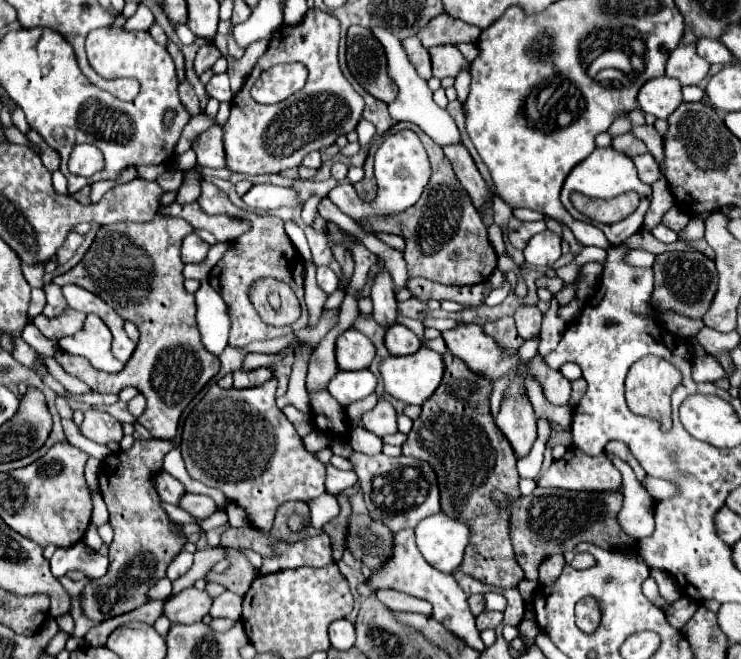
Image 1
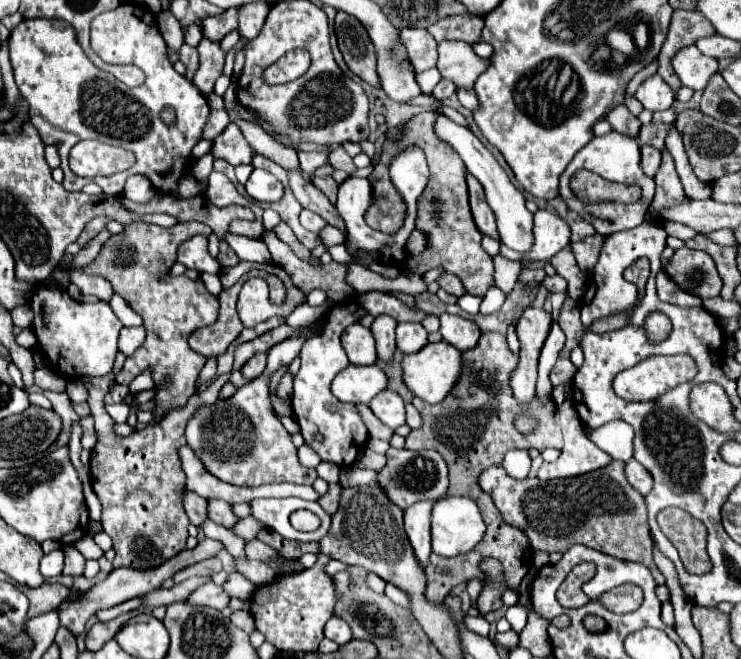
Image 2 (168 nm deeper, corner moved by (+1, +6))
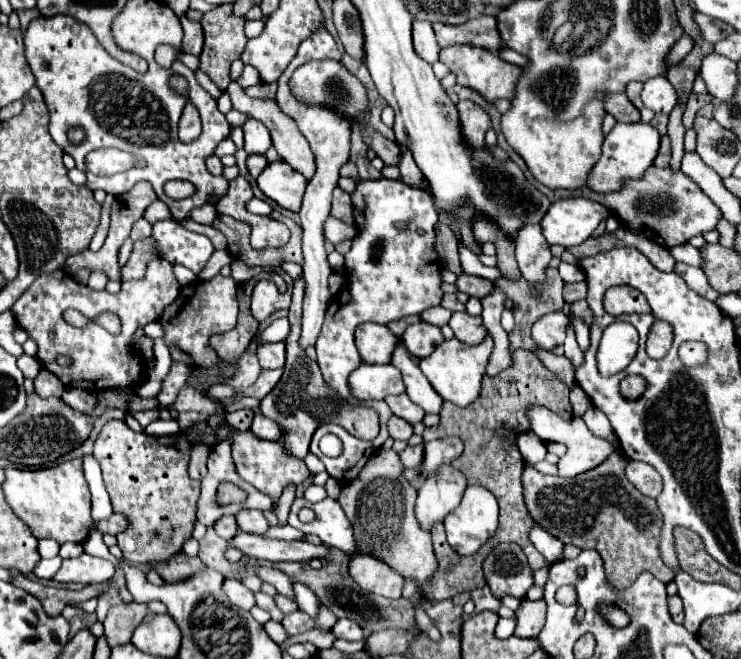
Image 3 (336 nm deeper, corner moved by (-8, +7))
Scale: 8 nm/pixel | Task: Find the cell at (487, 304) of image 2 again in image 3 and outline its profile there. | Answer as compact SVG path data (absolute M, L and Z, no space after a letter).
M489 335L486 336L483 343L471 347L461 343L459 339L449 339L445 343L441 343L441 347L435 349L433 355L421 359L419 367L423 371L423 375L429 379L429 383L433 385L433 389L445 399L451 401L459 407L467 407L469 403L473 403L479 397L479 389L481 389L481 379L485 375L485 367L489 361L489 355L493 351L493 341Z

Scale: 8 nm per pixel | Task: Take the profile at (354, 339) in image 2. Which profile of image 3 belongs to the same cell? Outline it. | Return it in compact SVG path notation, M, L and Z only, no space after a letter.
M363 323L355 331L357 349L366 364L389 364L397 341L397 335L393 335L385 325L377 323Z

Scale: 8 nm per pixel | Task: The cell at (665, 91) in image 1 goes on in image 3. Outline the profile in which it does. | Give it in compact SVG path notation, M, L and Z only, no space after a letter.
M653 77L645 81L641 91L641 101L653 113L669 115L677 105L677 93L673 85L667 81L667 77Z

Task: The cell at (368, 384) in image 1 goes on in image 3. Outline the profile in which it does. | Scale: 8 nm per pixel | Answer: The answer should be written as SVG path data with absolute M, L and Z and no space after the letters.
M361 365L349 377L351 393L357 399L383 399L387 395L401 395L405 383L395 365Z

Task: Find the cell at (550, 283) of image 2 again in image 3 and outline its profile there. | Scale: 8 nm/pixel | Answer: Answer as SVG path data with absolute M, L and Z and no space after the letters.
M583 281L583 283L569 283L569 285L565 285L565 289L563 289L563 299L565 299L565 303L573 303L573 301L577 301L577 299L585 299L587 297L587 283Z

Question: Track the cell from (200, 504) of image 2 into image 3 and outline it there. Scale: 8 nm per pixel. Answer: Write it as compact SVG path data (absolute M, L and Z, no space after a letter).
M221 517L217 523L215 523L215 527L213 527L215 531L217 531L217 535L219 537L223 537L225 541L231 541L235 535L237 535L237 531L239 531L239 525L237 525L237 521L235 521L235 517Z

